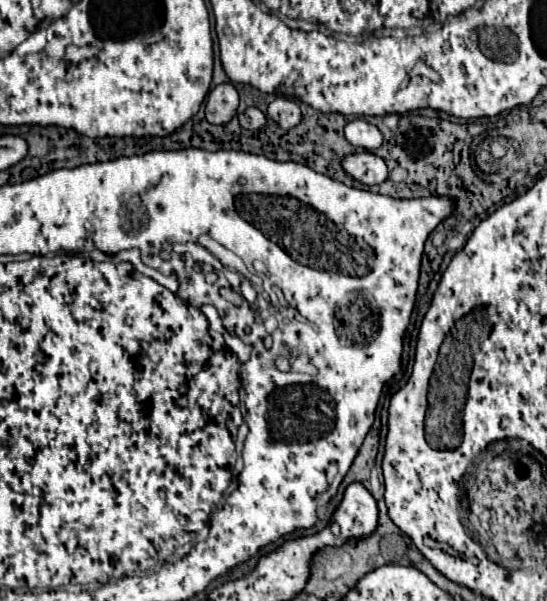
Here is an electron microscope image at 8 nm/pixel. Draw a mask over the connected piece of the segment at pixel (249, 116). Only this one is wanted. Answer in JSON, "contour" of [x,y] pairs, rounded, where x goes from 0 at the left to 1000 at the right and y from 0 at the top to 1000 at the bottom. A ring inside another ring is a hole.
{"contour":[[[452,180],[452,183],[448,183],[444,190],[437,190],[433,196],[437,196],[437,206],[441,206],[444,213],[452,213],[452,216],[473,216],[473,213],[481,213],[484,203],[488,203],[484,190],[481,190],[473,180]]]}

